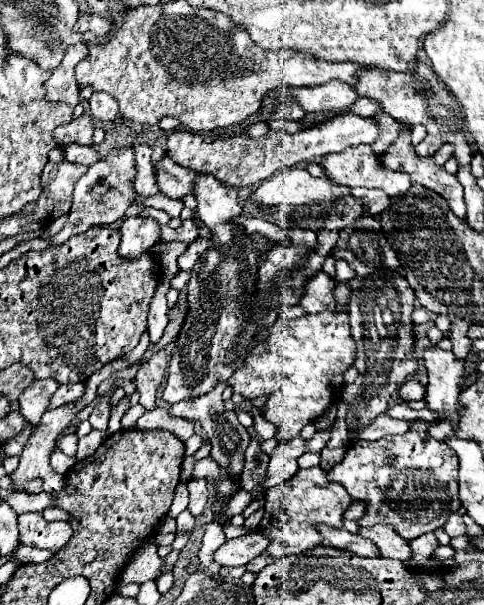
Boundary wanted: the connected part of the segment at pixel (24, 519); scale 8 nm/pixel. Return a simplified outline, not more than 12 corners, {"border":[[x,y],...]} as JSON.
{"border":[[40,512],[20,514],[22,544],[62,548],[72,536],[67,521],[46,522]]}

